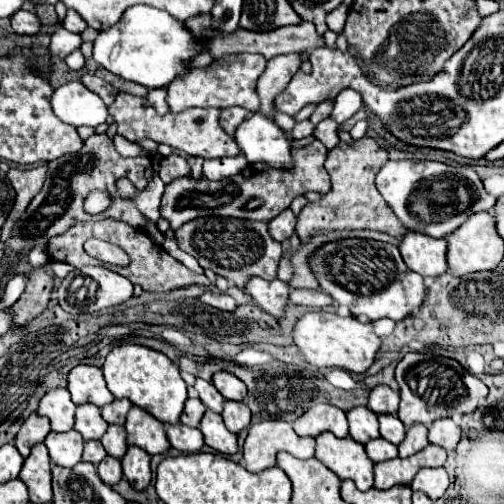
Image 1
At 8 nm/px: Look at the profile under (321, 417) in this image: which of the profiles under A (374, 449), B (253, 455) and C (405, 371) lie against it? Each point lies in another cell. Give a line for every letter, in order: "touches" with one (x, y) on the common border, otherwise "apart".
A: apart
B: touches (300, 435)
C: apart

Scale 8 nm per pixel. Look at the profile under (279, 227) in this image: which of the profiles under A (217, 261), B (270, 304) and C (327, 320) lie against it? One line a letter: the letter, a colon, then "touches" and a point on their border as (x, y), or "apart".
A: touches (270, 235)
B: apart
C: apart

